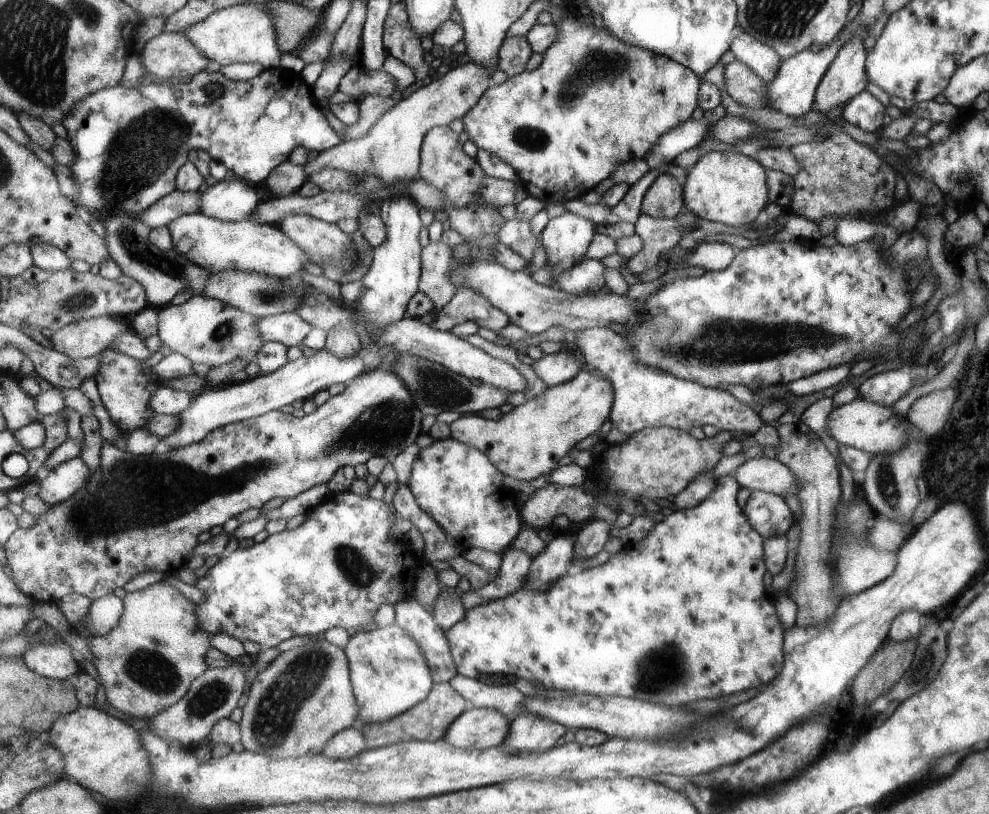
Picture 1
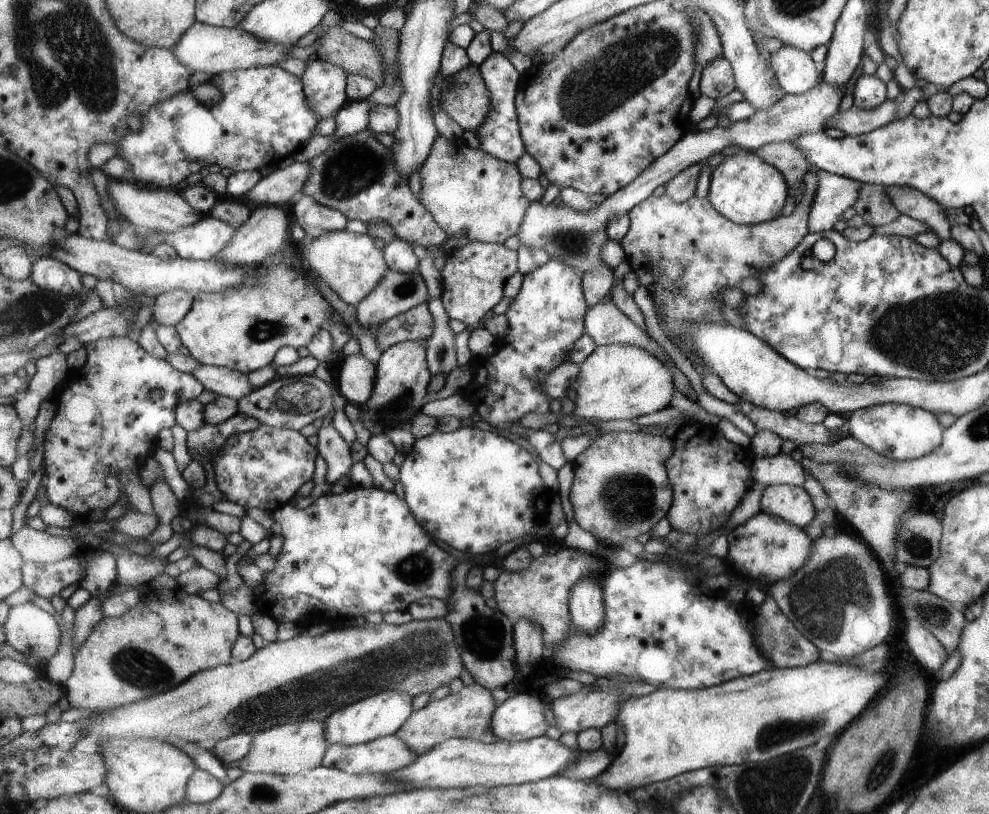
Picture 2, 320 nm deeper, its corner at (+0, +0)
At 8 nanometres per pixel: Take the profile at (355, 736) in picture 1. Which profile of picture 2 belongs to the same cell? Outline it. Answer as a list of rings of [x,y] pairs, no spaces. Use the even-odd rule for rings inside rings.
[[[387,735],[371,742],[347,745],[341,743],[332,744],[327,750],[325,760],[321,767],[337,768],[349,774],[390,774],[393,771],[408,767],[418,759],[419,754],[416,753],[407,743],[400,737],[395,735]]]

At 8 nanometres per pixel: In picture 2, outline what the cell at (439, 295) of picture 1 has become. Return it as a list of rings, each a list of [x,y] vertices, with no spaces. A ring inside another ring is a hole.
[[[387,269],[383,280],[356,308],[363,326],[380,326],[398,314],[430,300],[421,272],[400,273]]]

